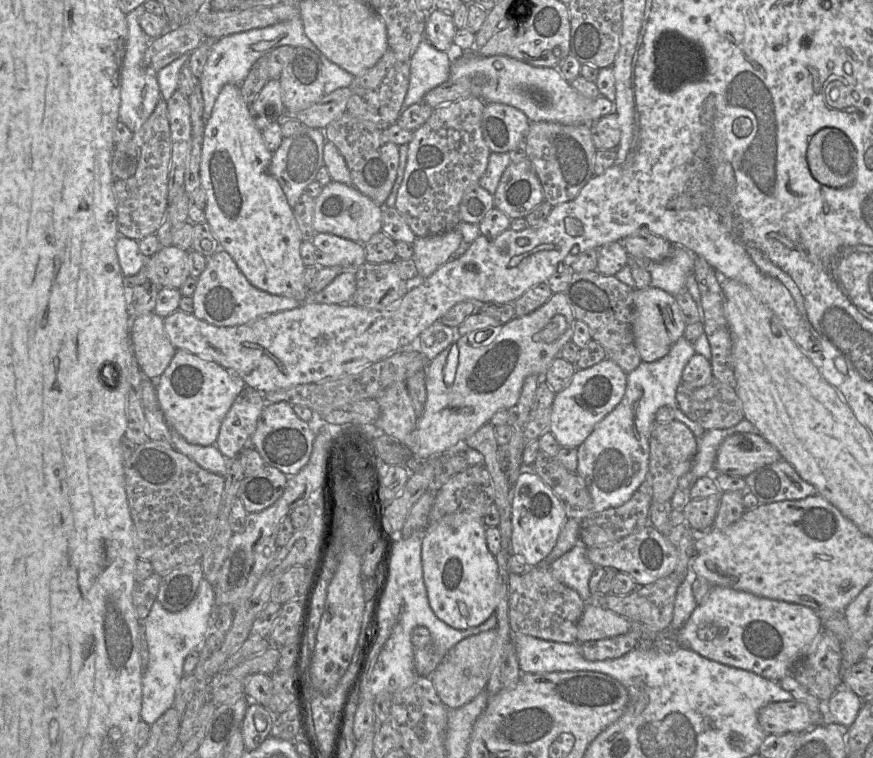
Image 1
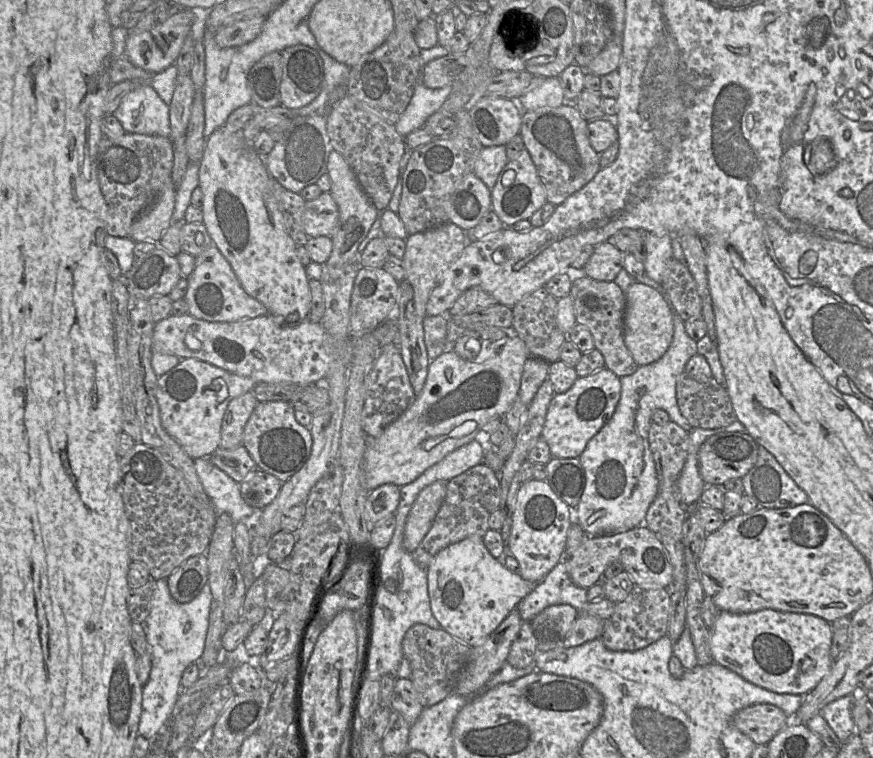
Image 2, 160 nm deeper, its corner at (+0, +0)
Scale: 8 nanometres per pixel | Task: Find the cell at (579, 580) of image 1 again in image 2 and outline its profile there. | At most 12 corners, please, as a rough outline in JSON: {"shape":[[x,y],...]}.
{"shape":[[559,561],[518,603],[530,622],[551,605],[580,613],[587,589],[569,577]]}

